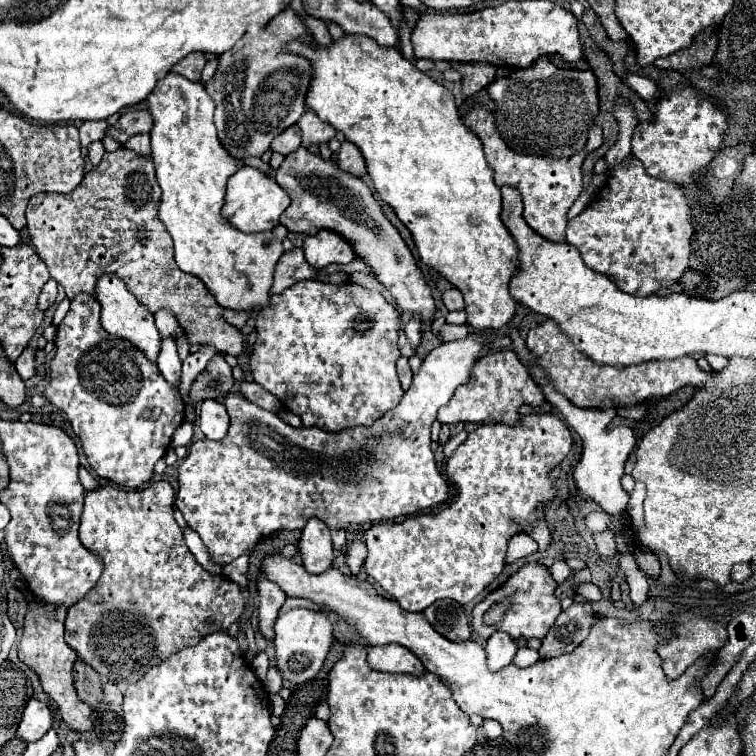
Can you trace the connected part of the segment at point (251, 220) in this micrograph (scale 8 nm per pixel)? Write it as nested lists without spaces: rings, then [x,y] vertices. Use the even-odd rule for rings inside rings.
[[[241,165],[227,181],[227,193],[225,203],[221,209],[221,215],[233,223],[239,231],[245,233],[259,233],[259,231],[271,231],[277,223],[281,213],[289,207],[289,195],[267,175],[261,171]]]

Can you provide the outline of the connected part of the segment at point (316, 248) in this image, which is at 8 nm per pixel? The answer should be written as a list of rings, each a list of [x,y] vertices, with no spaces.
[[[321,229],[317,235],[309,235],[303,245],[305,259],[313,269],[323,269],[333,263],[347,265],[357,257],[353,245],[335,231]]]

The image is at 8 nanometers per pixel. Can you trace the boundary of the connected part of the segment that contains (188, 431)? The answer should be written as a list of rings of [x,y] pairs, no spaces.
[[[184,422],[177,428],[172,436],[171,447],[187,446],[193,436],[193,424]]]

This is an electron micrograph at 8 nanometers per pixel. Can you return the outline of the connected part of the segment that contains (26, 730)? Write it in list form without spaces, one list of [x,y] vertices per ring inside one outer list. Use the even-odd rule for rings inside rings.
[[[31,699],[23,711],[21,723],[17,727],[17,737],[25,741],[39,741],[51,727],[51,711],[45,703]]]

